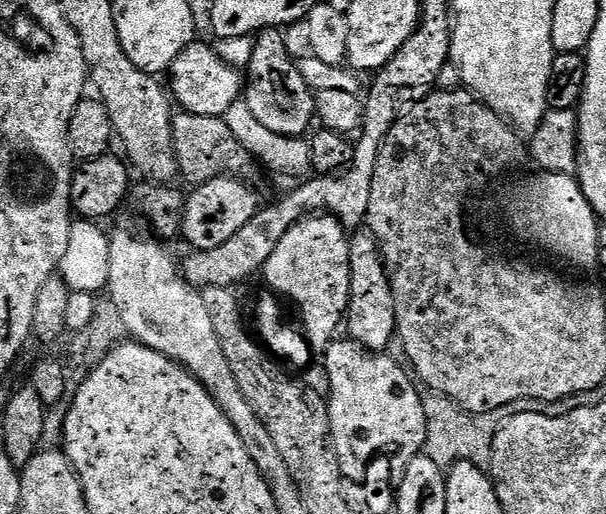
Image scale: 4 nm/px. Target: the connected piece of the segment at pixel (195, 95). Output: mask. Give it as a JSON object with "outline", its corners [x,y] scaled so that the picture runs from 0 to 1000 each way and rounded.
{"outline":[[[338,82],[310,88],[289,113],[284,132],[276,140],[276,163],[294,212],[315,224],[370,228],[376,210],[399,193],[401,148],[399,142],[396,148],[355,95],[343,89]]]}

